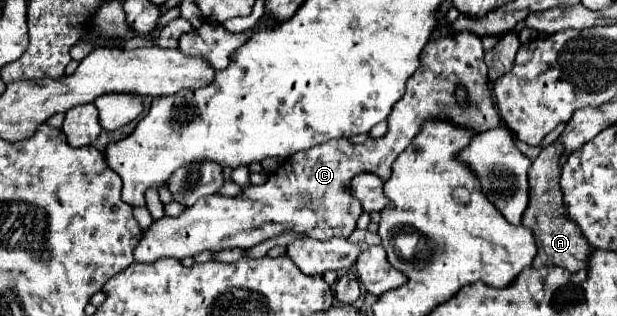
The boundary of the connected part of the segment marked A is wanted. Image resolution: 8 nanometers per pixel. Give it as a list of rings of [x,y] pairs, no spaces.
[[[549,145],[545,147],[539,157],[533,161],[533,167],[529,169],[529,205],[523,213],[523,225],[533,231],[535,243],[537,243],[537,257],[533,261],[535,267],[541,265],[559,265],[567,271],[575,273],[579,269],[587,267],[587,255],[591,251],[589,243],[581,235],[579,227],[575,227],[569,219],[565,219],[563,213],[563,193],[559,187],[559,157],[557,147]]]

